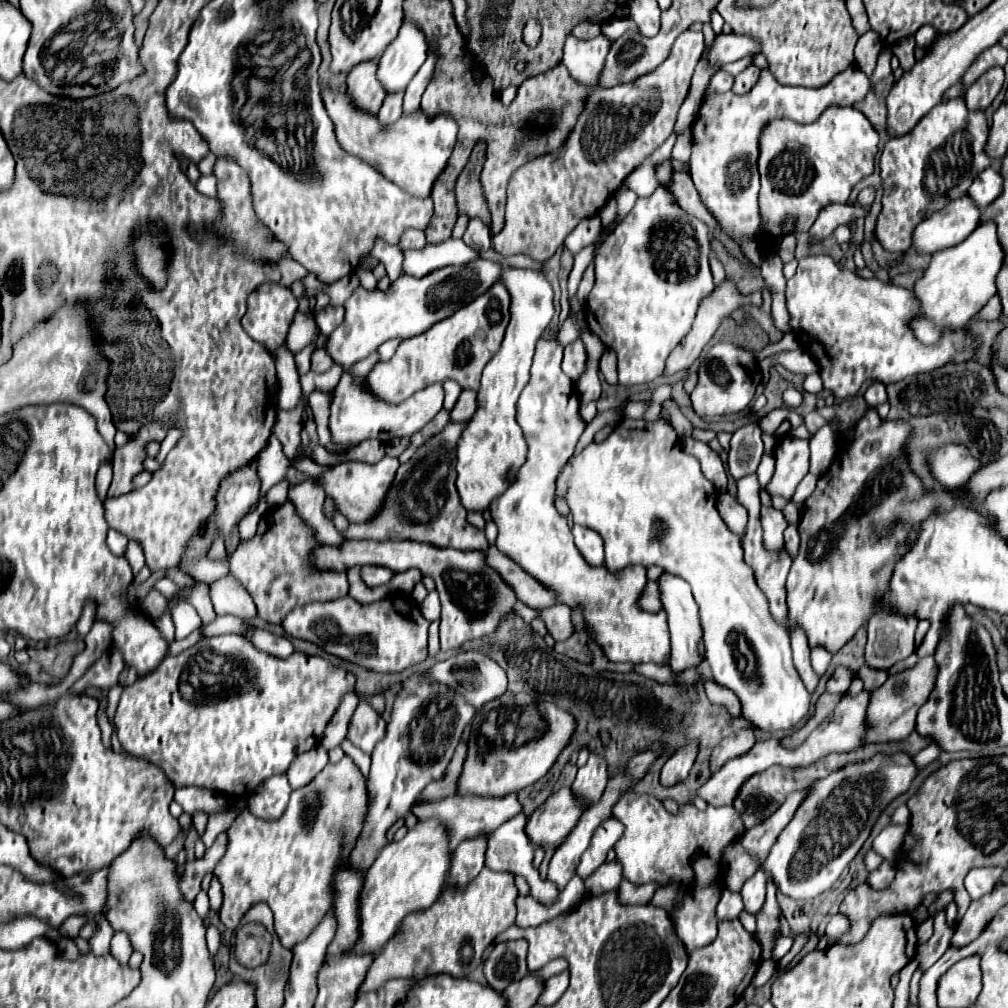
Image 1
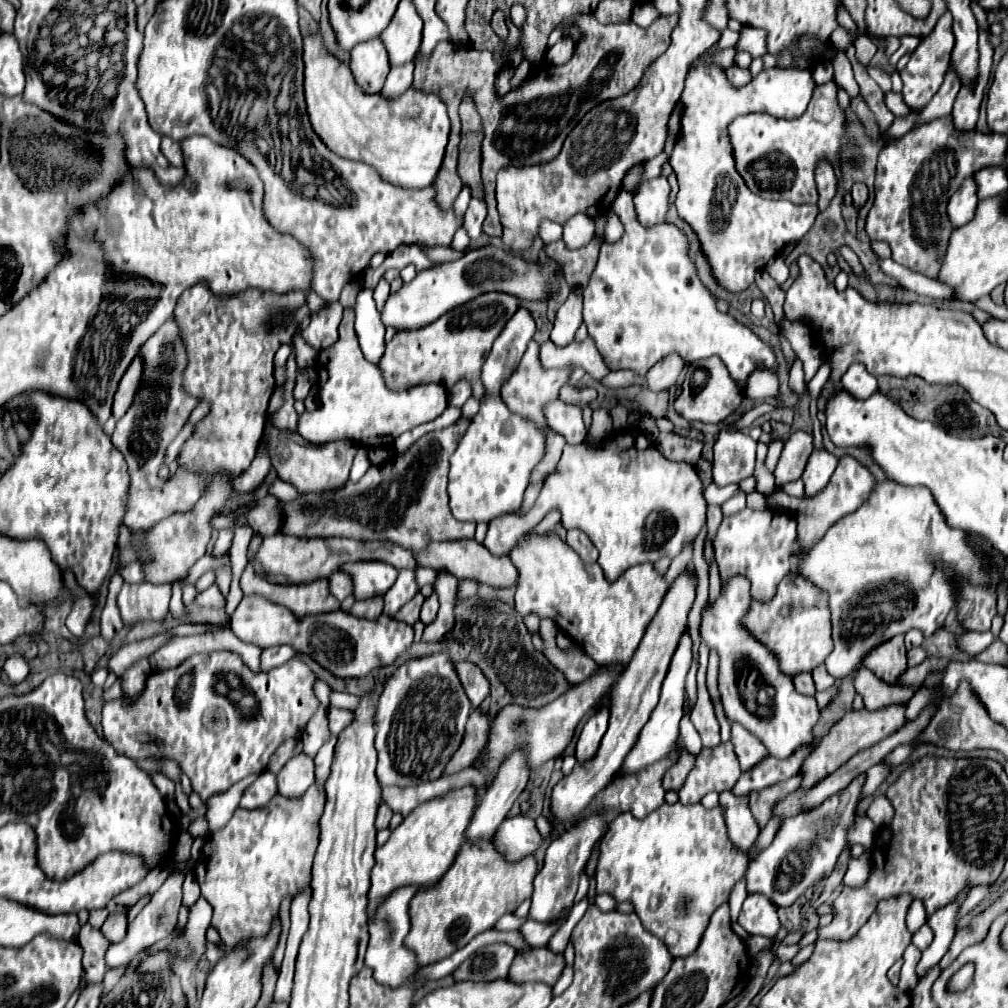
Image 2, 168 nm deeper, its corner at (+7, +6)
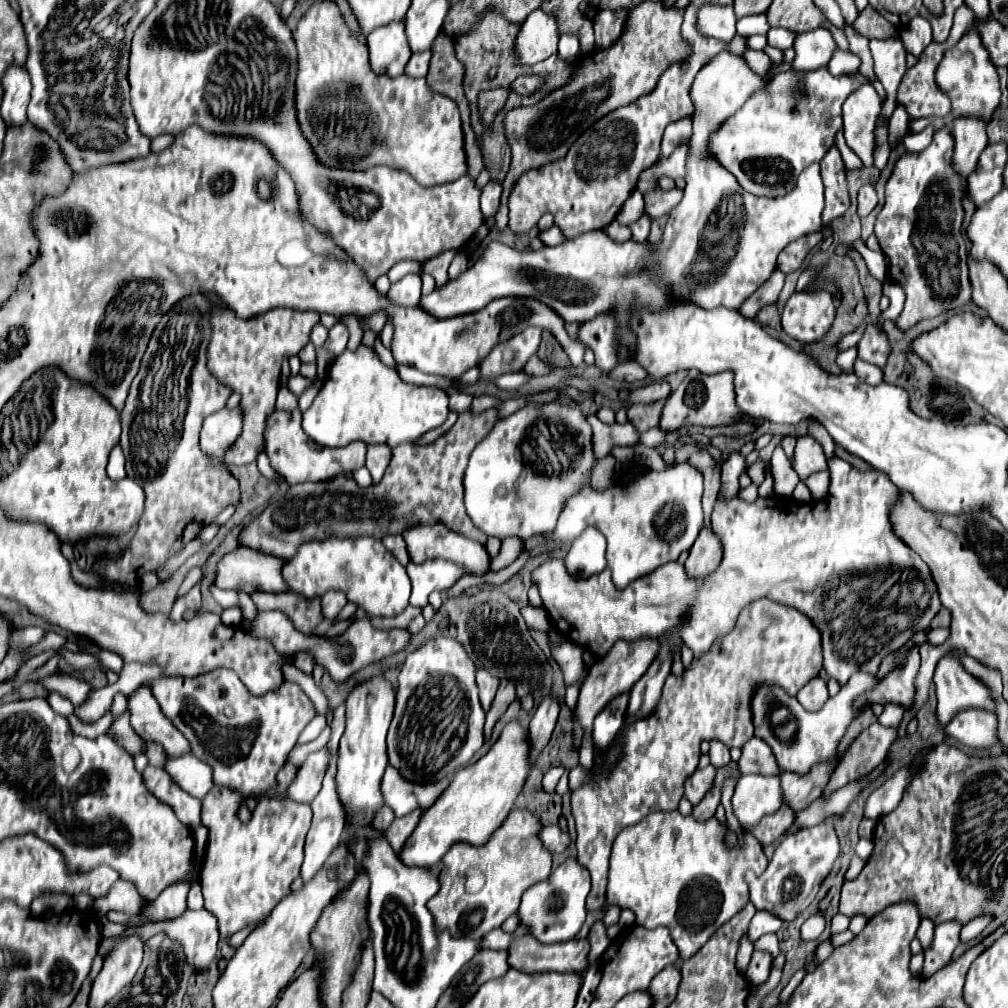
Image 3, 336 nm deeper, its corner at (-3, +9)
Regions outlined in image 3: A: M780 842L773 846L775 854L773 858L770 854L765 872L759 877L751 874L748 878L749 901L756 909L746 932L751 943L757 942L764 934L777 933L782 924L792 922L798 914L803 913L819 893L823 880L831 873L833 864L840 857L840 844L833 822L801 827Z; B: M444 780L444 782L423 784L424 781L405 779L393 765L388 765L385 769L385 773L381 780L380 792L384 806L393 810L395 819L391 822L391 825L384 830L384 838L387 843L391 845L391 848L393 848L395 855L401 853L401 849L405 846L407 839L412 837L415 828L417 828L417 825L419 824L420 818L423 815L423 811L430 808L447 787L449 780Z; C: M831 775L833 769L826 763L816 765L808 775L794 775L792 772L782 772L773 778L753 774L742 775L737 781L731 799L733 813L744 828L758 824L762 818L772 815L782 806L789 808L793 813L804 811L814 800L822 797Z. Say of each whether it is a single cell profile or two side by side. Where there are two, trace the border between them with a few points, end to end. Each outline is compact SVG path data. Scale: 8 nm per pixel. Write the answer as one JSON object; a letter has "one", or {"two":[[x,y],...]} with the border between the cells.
{"A":{"two":[[756,911],[764,910],[769,912],[783,923]]},"B":{"two":[[423,810],[418,808],[395,818]]},"C":{"two":[[780,775],[779,785],[781,803],[783,805]]}}

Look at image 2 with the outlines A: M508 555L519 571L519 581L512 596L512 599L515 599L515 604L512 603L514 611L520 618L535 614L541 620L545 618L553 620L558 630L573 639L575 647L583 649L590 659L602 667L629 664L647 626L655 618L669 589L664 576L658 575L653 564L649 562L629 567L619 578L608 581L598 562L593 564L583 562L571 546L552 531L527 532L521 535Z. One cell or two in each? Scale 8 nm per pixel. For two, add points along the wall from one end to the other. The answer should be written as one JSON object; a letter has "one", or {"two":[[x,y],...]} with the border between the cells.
{"A":"one"}

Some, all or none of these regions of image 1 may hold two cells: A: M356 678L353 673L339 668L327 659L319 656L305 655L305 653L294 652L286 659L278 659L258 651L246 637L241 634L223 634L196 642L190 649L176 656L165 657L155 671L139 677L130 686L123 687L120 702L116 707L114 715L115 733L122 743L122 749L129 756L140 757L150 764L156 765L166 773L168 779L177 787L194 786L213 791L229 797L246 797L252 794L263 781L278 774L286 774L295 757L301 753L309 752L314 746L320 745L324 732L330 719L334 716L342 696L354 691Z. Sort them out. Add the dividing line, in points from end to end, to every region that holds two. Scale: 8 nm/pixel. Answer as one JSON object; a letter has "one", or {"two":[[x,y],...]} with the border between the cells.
{"A":"one"}

